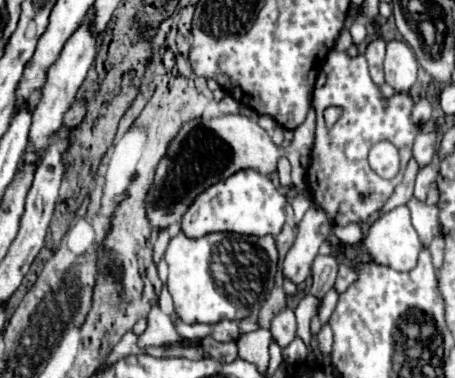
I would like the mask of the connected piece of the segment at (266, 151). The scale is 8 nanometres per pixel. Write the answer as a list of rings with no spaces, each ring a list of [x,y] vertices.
[[[226,114],[210,120],[196,118],[184,122],[168,146],[166,156],[158,162],[152,188],[146,194],[146,218],[152,226],[152,232],[180,224],[184,212],[200,192],[222,178],[236,174],[238,170],[252,168],[260,174],[272,174],[282,154],[282,148],[274,146],[270,136],[254,120],[242,114]]]

